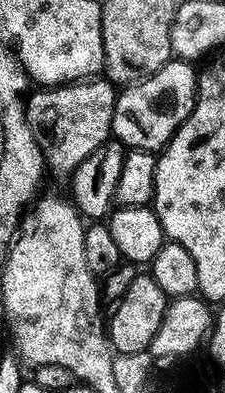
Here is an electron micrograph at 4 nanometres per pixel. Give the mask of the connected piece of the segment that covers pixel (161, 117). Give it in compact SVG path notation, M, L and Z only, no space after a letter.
M174 59L155 75L126 85L117 94L113 137L133 151L160 154L175 139L197 106L199 73L190 62Z

